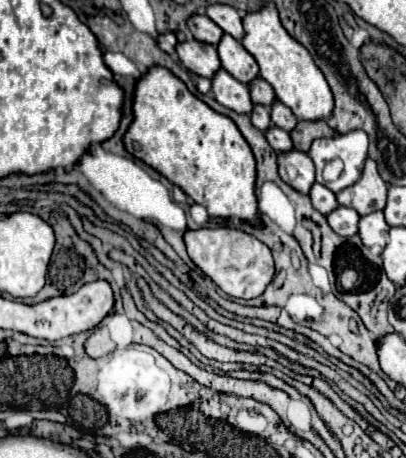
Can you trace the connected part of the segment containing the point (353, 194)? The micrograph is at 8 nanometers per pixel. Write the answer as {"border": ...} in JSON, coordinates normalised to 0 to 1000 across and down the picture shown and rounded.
{"border":[[[904,347],[879,404],[860,404],[860,413],[845,413],[825,430],[830,430],[835,448],[865,452],[884,469],[904,469],[904,465],[919,465],[919,461],[948,452],[953,400],[938,391],[924,352]]]}

